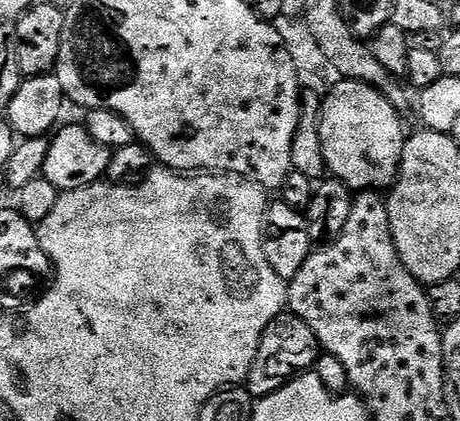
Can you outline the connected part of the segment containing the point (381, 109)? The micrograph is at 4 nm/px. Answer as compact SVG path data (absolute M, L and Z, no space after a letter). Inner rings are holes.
M336 80L331 94L323 97L323 114L321 115L321 151L325 155L327 173L336 181L344 181L353 191L383 191L394 185L399 175L399 164L403 158L405 132L399 122L400 114L393 108L387 98L372 85L363 81Z

